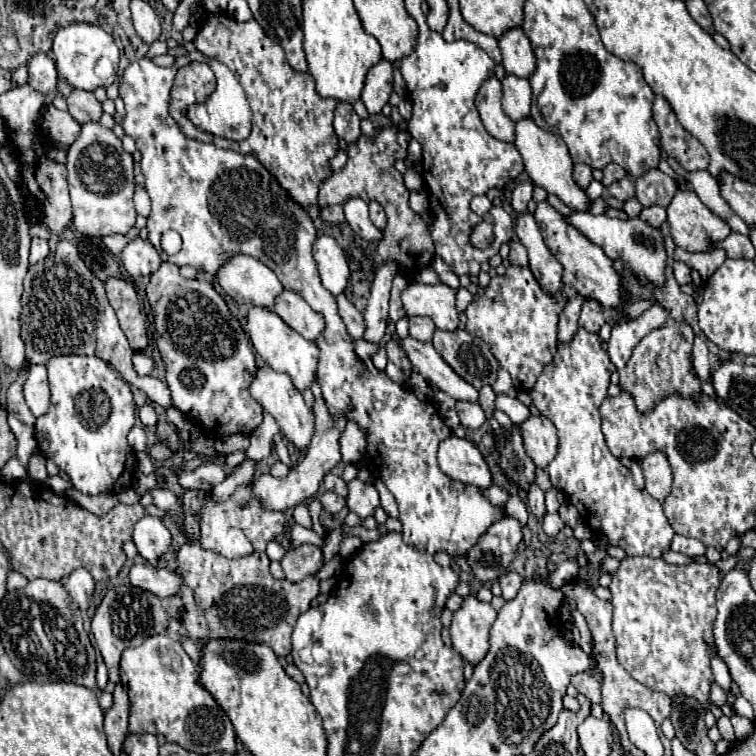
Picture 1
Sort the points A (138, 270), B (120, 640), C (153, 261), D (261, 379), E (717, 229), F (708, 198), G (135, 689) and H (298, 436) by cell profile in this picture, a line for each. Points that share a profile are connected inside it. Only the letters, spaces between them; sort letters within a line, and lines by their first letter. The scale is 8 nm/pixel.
A C
B
D H
E
F
G

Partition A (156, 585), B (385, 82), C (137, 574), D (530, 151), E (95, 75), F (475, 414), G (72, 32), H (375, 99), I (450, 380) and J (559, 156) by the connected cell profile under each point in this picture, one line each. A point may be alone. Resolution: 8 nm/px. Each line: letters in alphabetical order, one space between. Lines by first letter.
A C
B H
D J
E G
F
I

